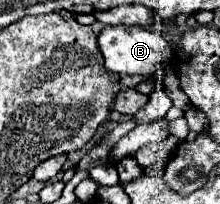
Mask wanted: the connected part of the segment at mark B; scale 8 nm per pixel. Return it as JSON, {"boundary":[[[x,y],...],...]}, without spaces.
{"boundary":[[[106,26],[98,36],[98,48],[104,56],[104,68],[120,76],[154,74],[160,64],[170,62],[170,58],[174,56],[168,42],[160,34],[144,30],[140,26]]]}

